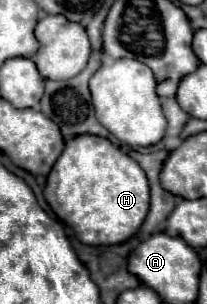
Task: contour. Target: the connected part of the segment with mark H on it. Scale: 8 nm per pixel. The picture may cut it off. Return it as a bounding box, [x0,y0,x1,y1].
[43,134,149,246]

